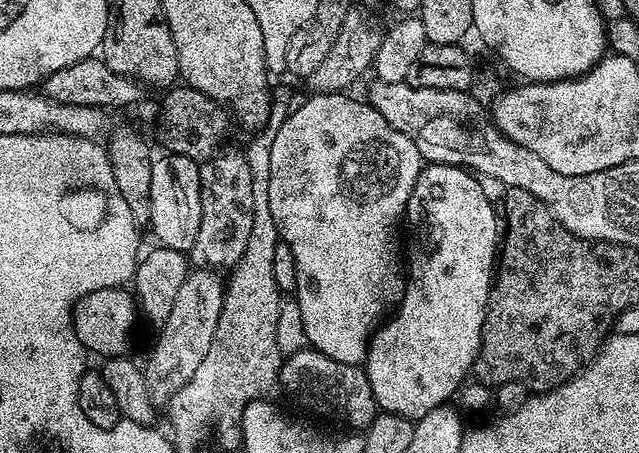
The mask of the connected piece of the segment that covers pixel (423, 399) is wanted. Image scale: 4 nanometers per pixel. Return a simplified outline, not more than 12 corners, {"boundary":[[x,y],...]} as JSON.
{"boundary":[[421,167],[404,298],[368,345],[380,412],[418,421],[480,352],[498,212]]}

